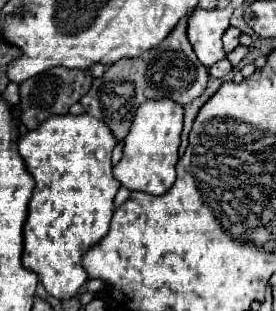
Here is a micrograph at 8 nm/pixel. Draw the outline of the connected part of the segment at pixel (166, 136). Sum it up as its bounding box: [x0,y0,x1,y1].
[114,101,182,195]

